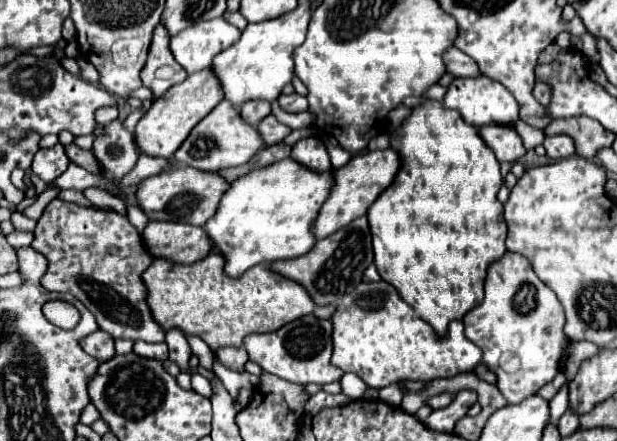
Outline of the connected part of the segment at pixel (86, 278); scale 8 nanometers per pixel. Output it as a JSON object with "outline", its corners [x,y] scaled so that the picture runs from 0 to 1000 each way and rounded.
{"outline":[[[96,449],[83,454],[60,499],[50,558],[79,590],[66,649],[79,662],[112,662],[154,717],[164,748],[183,766],[264,776],[267,753],[248,726],[229,621],[248,594],[232,567],[222,522],[190,481],[131,472]]]}

